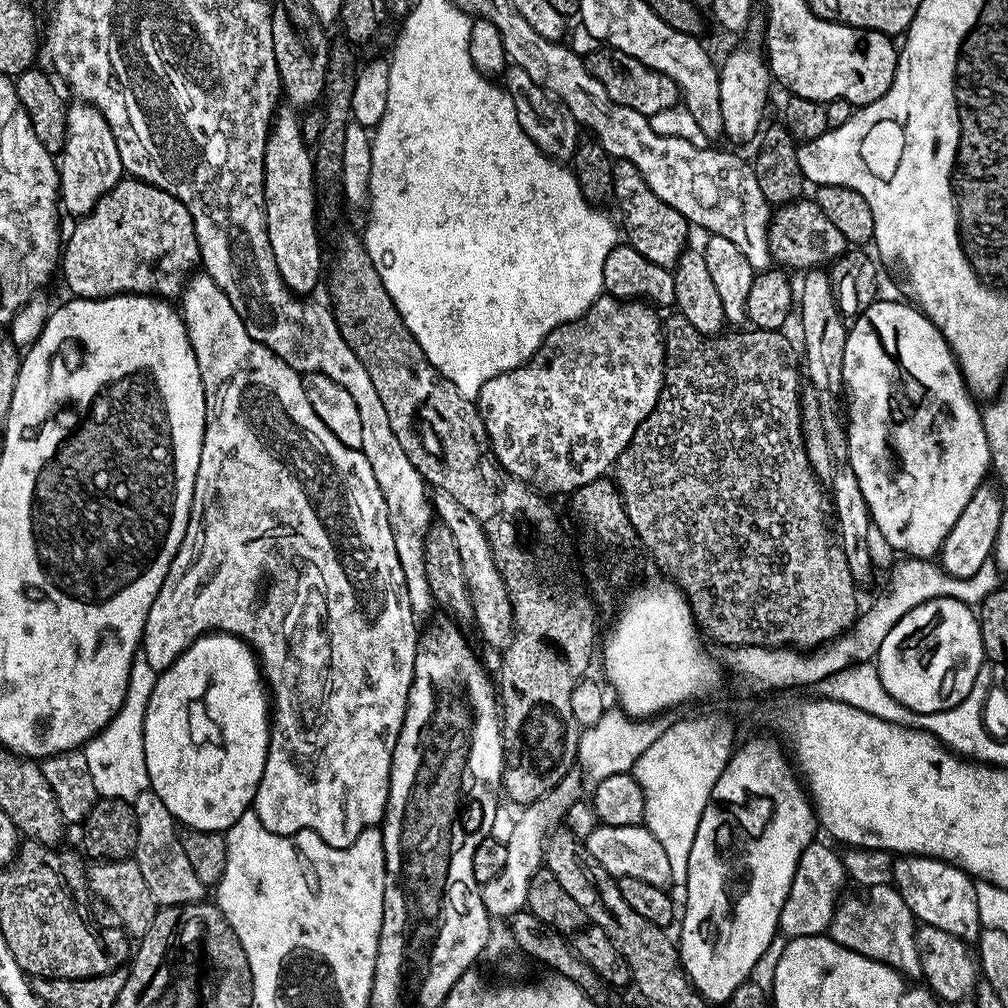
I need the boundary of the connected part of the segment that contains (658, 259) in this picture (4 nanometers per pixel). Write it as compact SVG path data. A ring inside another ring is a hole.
M616 160L612 166L614 203L620 207L619 219L622 221L622 232L626 235L627 243L631 244L642 258L650 258L654 266L660 266L669 270L676 267L678 258L689 247L688 231L690 225L687 218L678 214L674 206L666 206L650 186L646 186L646 178L638 174L638 166L634 162ZM624 219L624 224L623 220Z

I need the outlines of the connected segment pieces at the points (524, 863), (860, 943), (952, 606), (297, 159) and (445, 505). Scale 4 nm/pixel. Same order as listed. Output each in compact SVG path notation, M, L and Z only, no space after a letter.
M579 775L564 776L562 782L558 782L558 786L554 786L554 790L550 790L542 798L535 800L532 804L525 805L519 811L521 812L520 816L513 824L508 836L505 835L504 838L507 846L505 869L490 883L481 885L480 897L489 917L496 920L498 918L507 919L527 907L526 895L530 880L537 870L543 867L546 839L557 827L558 822L565 819L565 814L570 806L576 800L581 799L580 782L582 783L582 780Z
M891 883L865 887L860 893L861 896L845 895L837 903L836 913L828 923L828 939L846 950L854 950L866 958L890 966L905 978L919 977L920 963L916 946L918 921L909 906L906 906Z
M936 597L914 606L889 632L886 654L892 663L890 691L892 697L909 713L929 716L947 708L958 706L966 694L976 686L978 674L985 667L984 643L980 633L980 621L977 613L962 601L952 597Z
M284 106L277 111L273 121L272 130L268 134L266 142L266 154L264 155L264 213L266 214L266 226L268 227L268 237L270 238L270 250L274 250L274 262L278 266L278 274L282 274L282 282L290 291L301 297L307 297L307 292L312 292L322 284L322 269L325 267L326 260L320 257L320 236L316 233L316 212L318 213L318 189L316 187L316 173L314 171L314 156L310 151L309 145L305 144L300 129L300 120L297 113L291 107Z
M441 488L435 489L430 496L435 517L446 525L458 545L458 554L461 555L462 574L465 575L467 589L470 590L471 605L474 606L473 621L478 622L478 628L485 642L497 652L507 648L514 631L513 607L511 593L505 586L504 577L493 558L493 550L486 538L485 530L474 514L451 493Z

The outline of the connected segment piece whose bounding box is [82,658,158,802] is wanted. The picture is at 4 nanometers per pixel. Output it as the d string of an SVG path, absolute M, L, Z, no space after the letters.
M137 658L132 663L126 698L118 714L114 714L114 718L106 727L89 740L82 749L86 766L90 766L90 778L94 778L97 797L134 802L143 792L149 791L144 753L146 743L144 723L146 722L146 706L150 706L150 694L156 692L157 675L158 673L150 666L150 662Z

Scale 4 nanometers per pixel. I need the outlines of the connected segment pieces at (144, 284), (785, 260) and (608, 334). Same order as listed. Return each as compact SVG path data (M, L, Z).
M122 178L92 210L73 224L76 225L69 236L67 233L62 248L62 272L64 268L64 280L71 295L82 300L104 300L107 296L125 294L176 298L200 264L200 247L190 210L169 192L145 180Z
M799 198L791 204L783 204L771 213L768 222L768 245L773 261L781 269L816 270L849 251L848 240L842 238L841 232L830 223L830 218L822 214L815 199L806 199Z
M601 294L601 296L599 296L599 298L596 299L595 302L589 308L587 308L583 314L580 315L580 317L578 317L578 319L571 320L570 323L563 324L562 326L555 328L555 330L551 332L546 339L544 339L539 350L533 354L530 359L528 359L527 364L521 364L520 367L515 368L514 370L498 374L493 378L493 380L486 382L482 386L482 390L480 391L480 395L478 397L478 407L480 413L482 414L482 418L484 419L486 434L488 435L488 442L492 446L492 455L495 456L496 463L499 464L501 468L505 468L505 470L509 472L511 476L517 476L518 479L525 480L527 484L531 484L532 487L541 494L549 494L548 492L565 492L565 494L571 494L575 492L577 488L581 488L590 482L607 477L609 475L610 469L613 467L613 465L615 465L616 459L622 454L622 450L626 450L626 446L634 438L634 434L638 430L638 426L654 410L654 406L658 402L660 391L664 385L664 341L662 339L662 320L659 315L656 317L655 311L657 312L655 307L649 306L644 302L637 302L634 300L618 300L614 296Z

